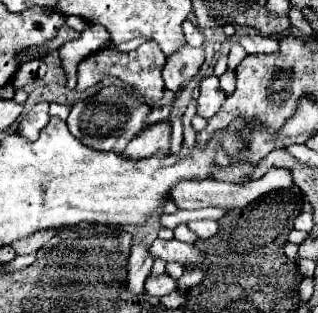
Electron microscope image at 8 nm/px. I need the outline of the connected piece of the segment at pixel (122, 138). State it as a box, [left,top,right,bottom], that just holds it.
[66,86,152,152]

